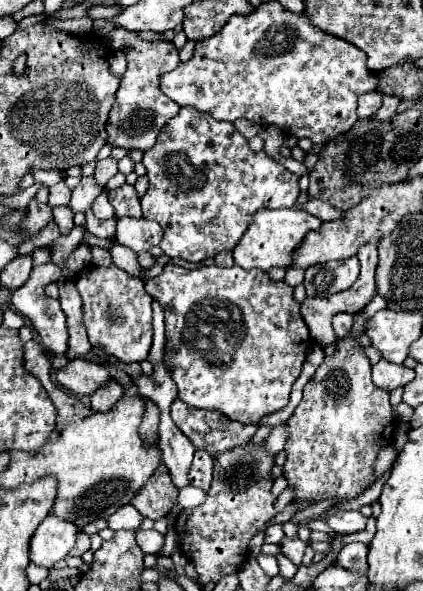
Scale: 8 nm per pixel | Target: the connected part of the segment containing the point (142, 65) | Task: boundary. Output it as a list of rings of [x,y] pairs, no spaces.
[[[114,28],[104,36],[104,42],[112,50],[122,50],[128,60],[128,68],[122,76],[120,88],[116,92],[116,100],[112,104],[112,112],[108,118],[108,142],[112,146],[120,146],[126,150],[138,148],[148,150],[156,142],[160,128],[176,116],[180,106],[164,96],[158,88],[158,78],[164,72],[170,72],[180,62],[178,50],[172,42],[146,42],[138,32],[130,32],[124,28]]]

